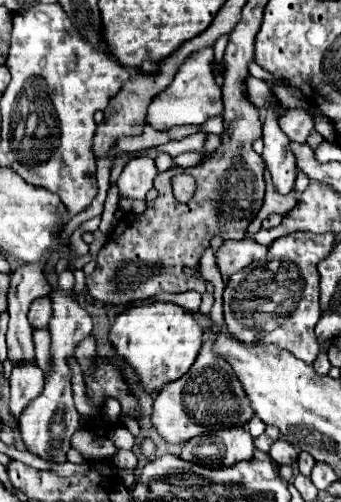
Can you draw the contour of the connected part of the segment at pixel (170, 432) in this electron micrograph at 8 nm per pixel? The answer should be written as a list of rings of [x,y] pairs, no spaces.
[[[214,302],[210,318],[214,324],[210,326],[210,332],[204,338],[202,350],[200,350],[196,362],[192,364],[192,368],[188,370],[188,374],[166,384],[154,400],[152,424],[158,430],[158,434],[170,444],[180,444],[194,436],[212,432],[212,430],[222,430],[222,428],[230,428],[230,426],[246,426],[254,418],[250,400],[248,400],[240,380],[236,378],[234,370],[220,354],[214,352],[216,336],[224,330],[222,304],[216,306],[216,302]]]

